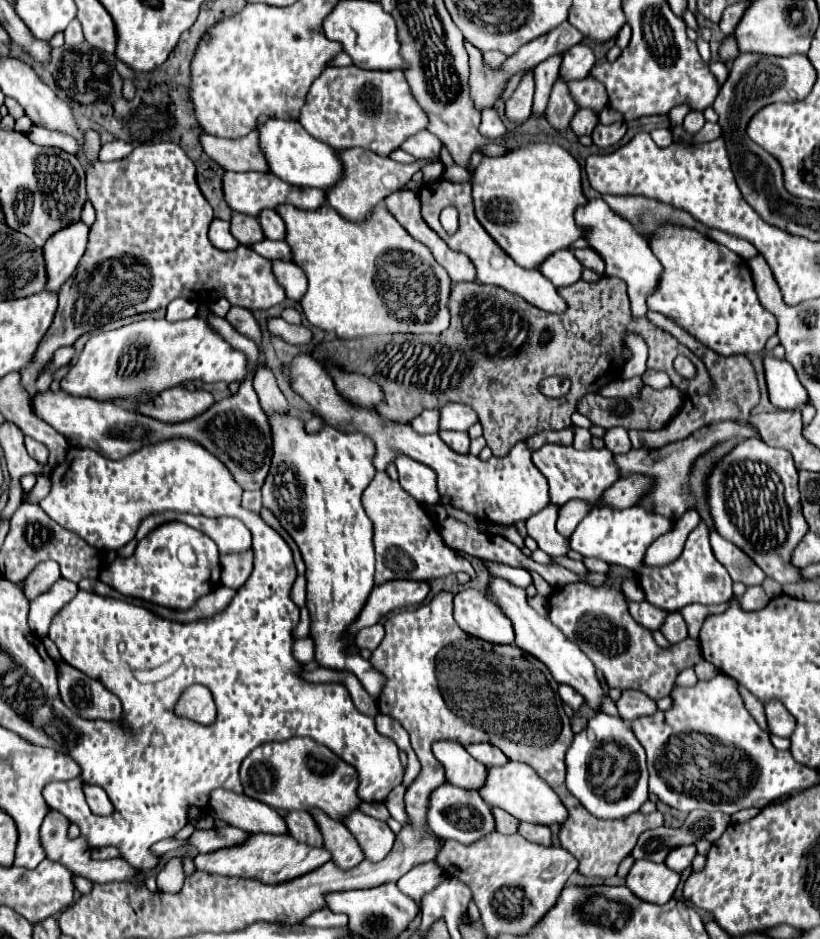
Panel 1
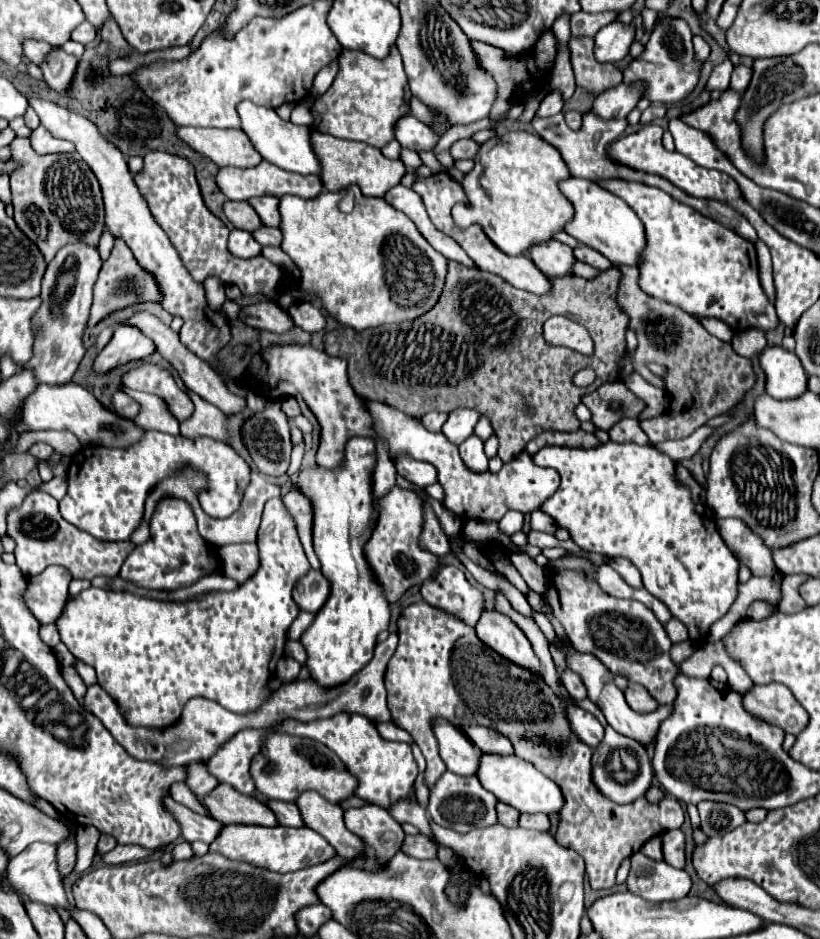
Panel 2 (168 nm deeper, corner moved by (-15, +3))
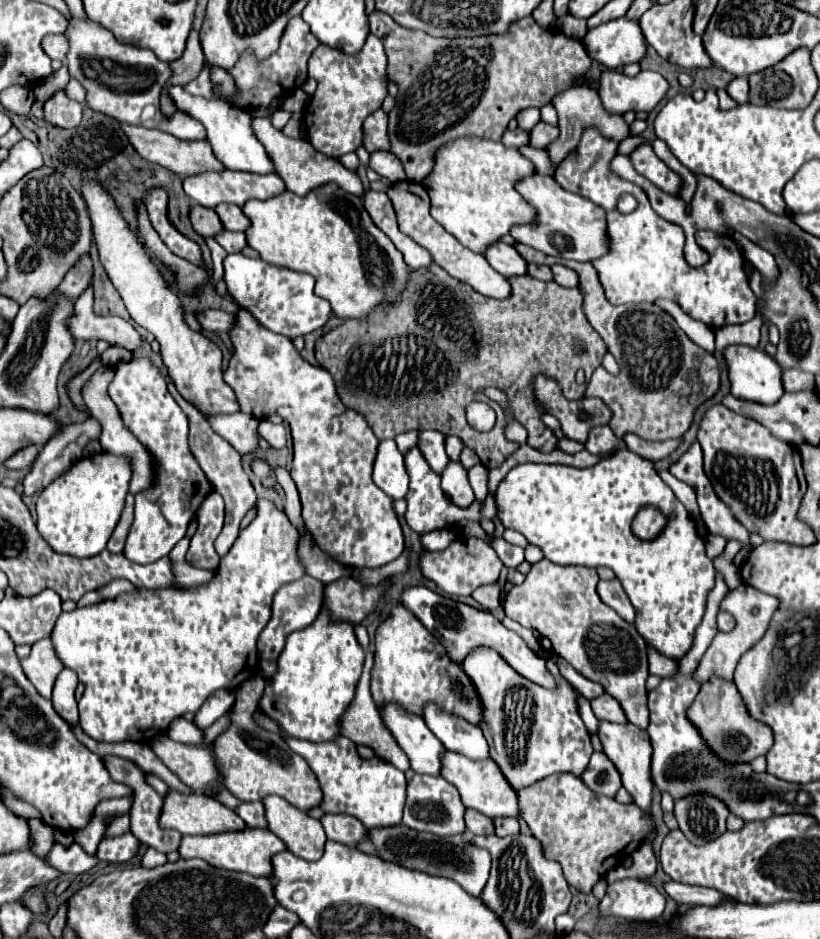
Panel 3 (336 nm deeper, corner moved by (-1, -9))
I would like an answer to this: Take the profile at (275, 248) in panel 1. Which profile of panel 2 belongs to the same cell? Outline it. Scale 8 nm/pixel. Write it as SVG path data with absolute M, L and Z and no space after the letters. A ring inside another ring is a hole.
M261 226L253 232L253 238L261 244L261 246L279 246L281 244L281 232L279 228L269 228L269 226Z

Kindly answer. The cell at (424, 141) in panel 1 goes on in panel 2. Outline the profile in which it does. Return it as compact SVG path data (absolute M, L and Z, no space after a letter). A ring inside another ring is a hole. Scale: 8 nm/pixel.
M407 114L403 116L403 120L399 120L399 126L395 124L395 140L409 150L433 150L439 136L435 136L435 132L431 128L427 128L427 124L419 122L415 116Z

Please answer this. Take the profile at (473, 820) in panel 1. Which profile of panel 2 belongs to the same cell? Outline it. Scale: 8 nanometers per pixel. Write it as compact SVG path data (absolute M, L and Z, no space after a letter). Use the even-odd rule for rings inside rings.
M447 770L429 790L427 812L439 826L451 828L455 832L469 832L471 828L485 828L497 822L495 804L497 798L489 790L485 790L479 780L475 780L475 776L459 776Z

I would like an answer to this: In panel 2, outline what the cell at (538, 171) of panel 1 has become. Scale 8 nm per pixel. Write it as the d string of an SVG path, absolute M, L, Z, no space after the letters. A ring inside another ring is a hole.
M523 130L493 136L481 144L473 162L473 170L461 180L469 198L471 224L479 224L485 236L505 254L519 256L531 244L551 240L571 220L573 206L557 188L559 180L569 178L567 164L559 150L539 136Z

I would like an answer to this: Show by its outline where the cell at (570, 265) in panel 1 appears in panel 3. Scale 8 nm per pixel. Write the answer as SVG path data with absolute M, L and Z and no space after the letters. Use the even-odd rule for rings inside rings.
M497 242L493 244L493 248L489 248L489 252L485 252L487 262L503 276L507 278L515 278L515 276L525 276L529 262L509 244Z

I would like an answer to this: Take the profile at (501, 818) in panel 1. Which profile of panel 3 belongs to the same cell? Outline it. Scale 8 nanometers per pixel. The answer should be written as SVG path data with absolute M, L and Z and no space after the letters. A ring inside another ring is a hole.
M467 810L465 814L467 814L465 824L467 824L467 830L471 834L493 834L495 832L491 818L487 818L487 816L483 816L481 812L475 812L475 810Z

